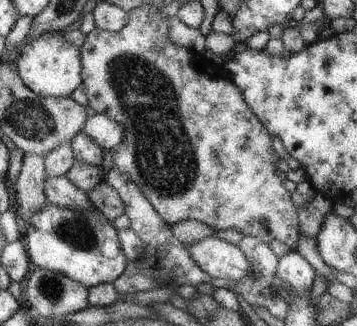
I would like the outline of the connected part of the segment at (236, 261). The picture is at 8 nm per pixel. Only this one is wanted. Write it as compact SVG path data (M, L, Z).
M214 236L193 240L185 245L191 259L210 277L238 282L251 275L249 261L239 248Z

